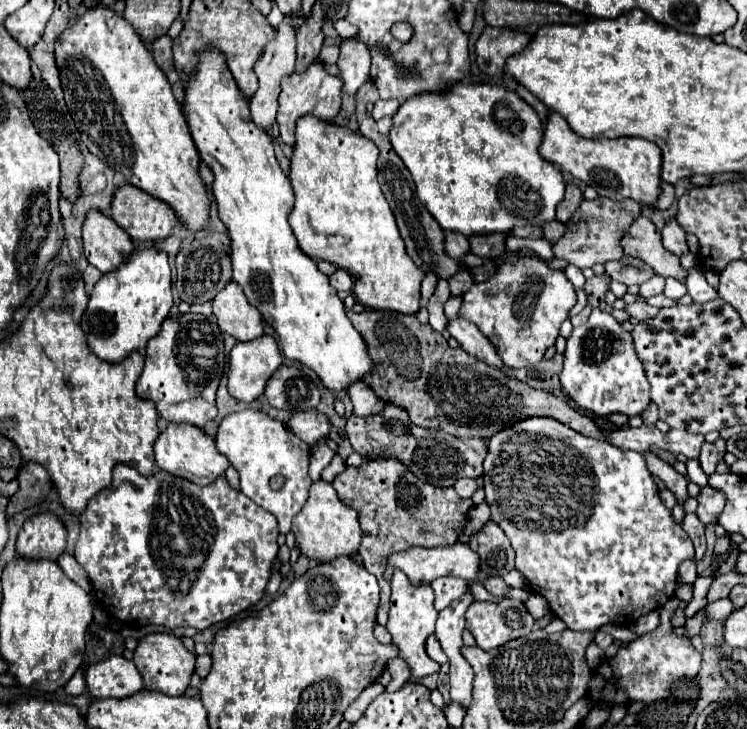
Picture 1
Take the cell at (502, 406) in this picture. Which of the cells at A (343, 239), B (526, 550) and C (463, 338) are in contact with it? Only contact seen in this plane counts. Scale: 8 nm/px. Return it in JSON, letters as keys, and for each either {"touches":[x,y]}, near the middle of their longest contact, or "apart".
{"A":{"touches":[390,310]},"B":{"touches":[553,419]},"C":{"touches":[478,359]}}

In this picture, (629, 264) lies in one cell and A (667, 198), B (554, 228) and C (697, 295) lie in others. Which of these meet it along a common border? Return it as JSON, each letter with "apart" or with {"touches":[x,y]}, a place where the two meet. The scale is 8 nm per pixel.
{"A":"apart","B":"apart","C":"apart"}

